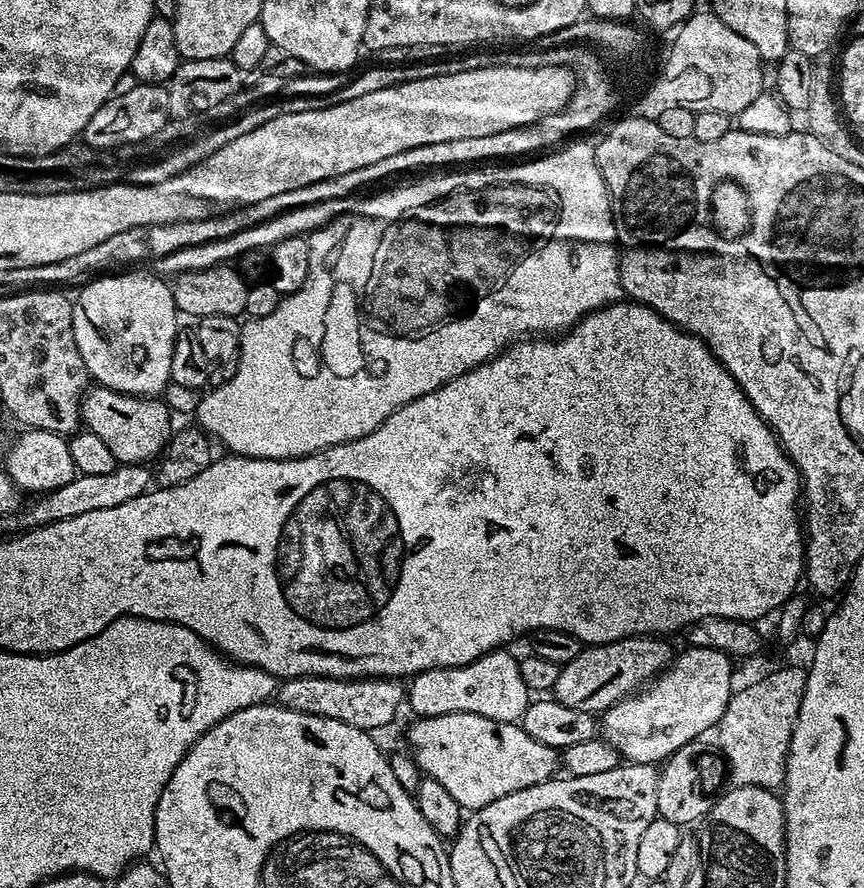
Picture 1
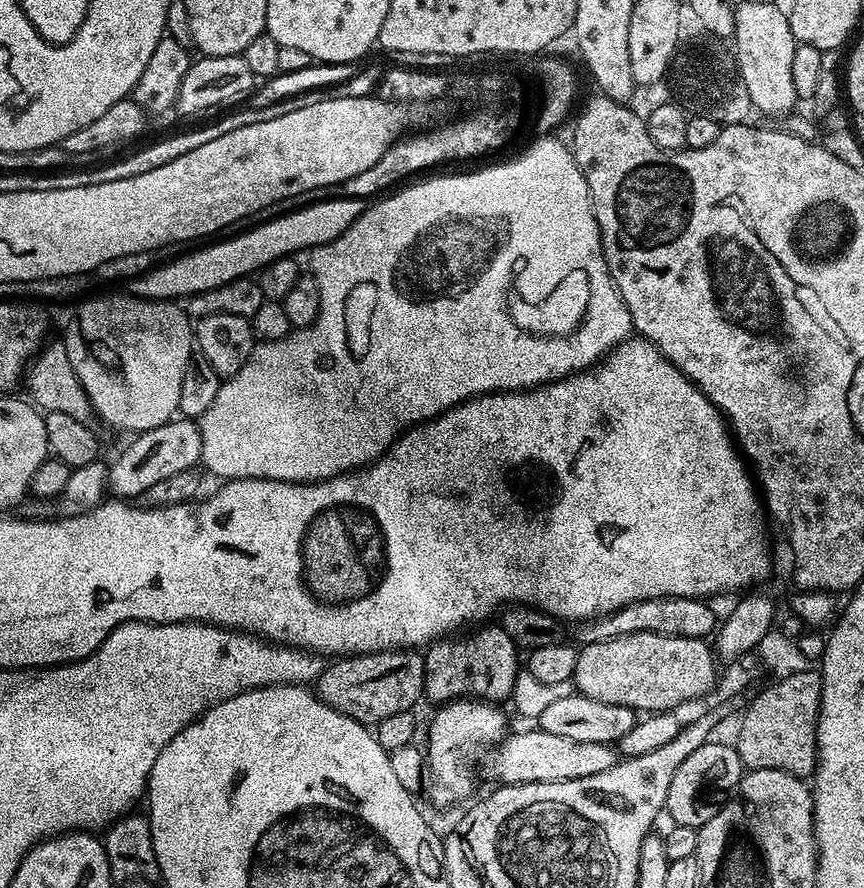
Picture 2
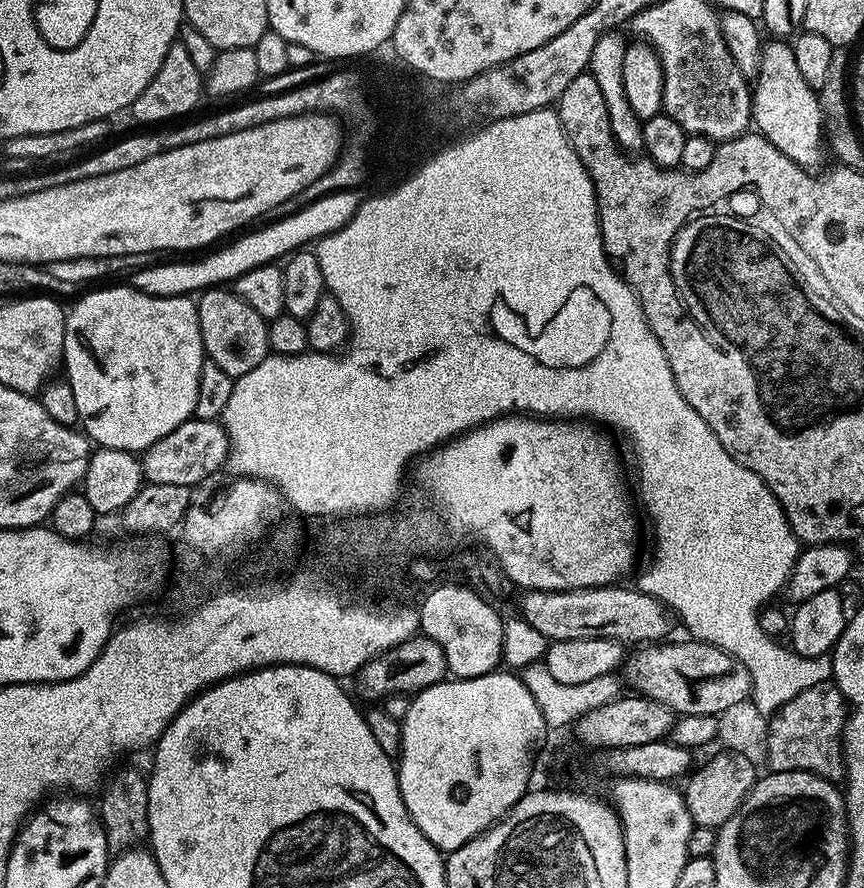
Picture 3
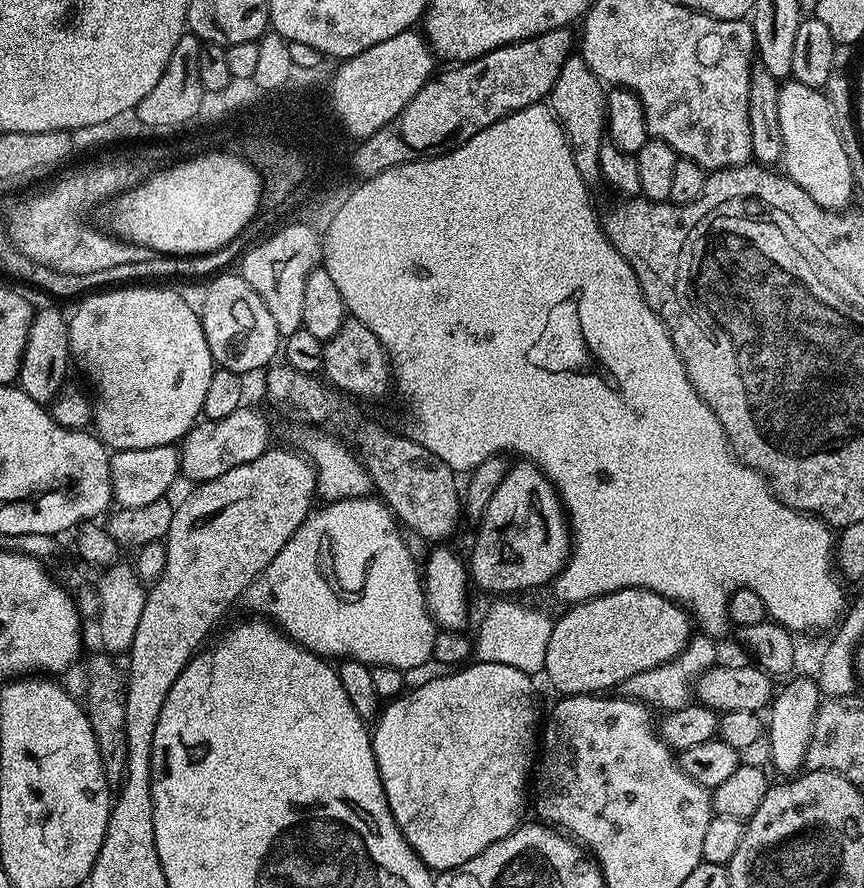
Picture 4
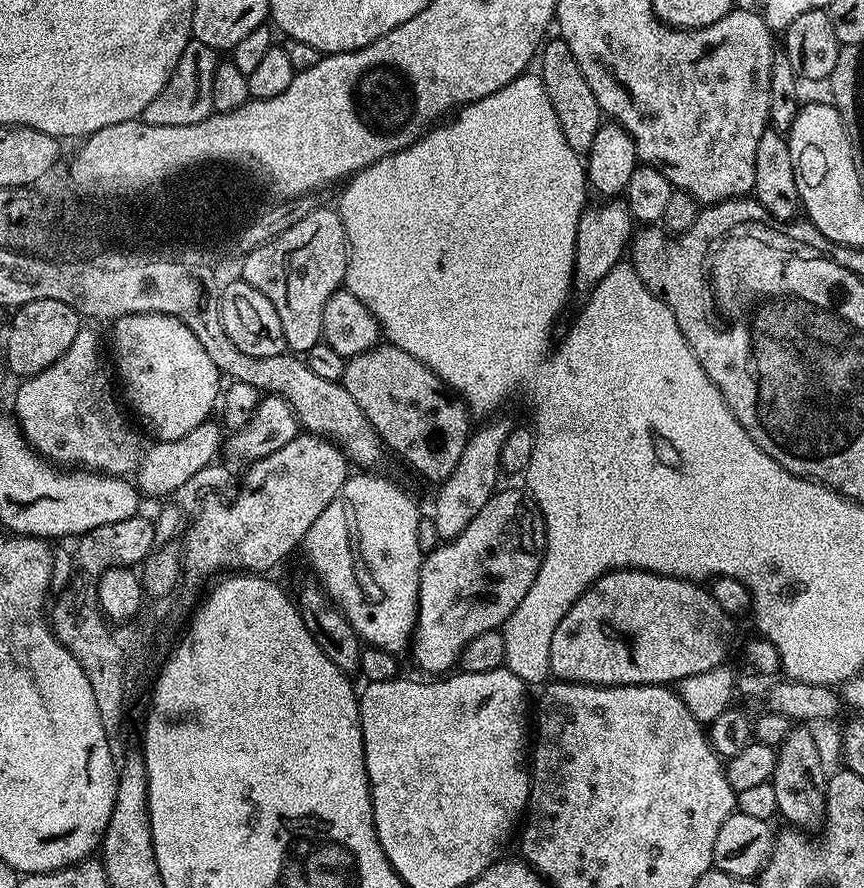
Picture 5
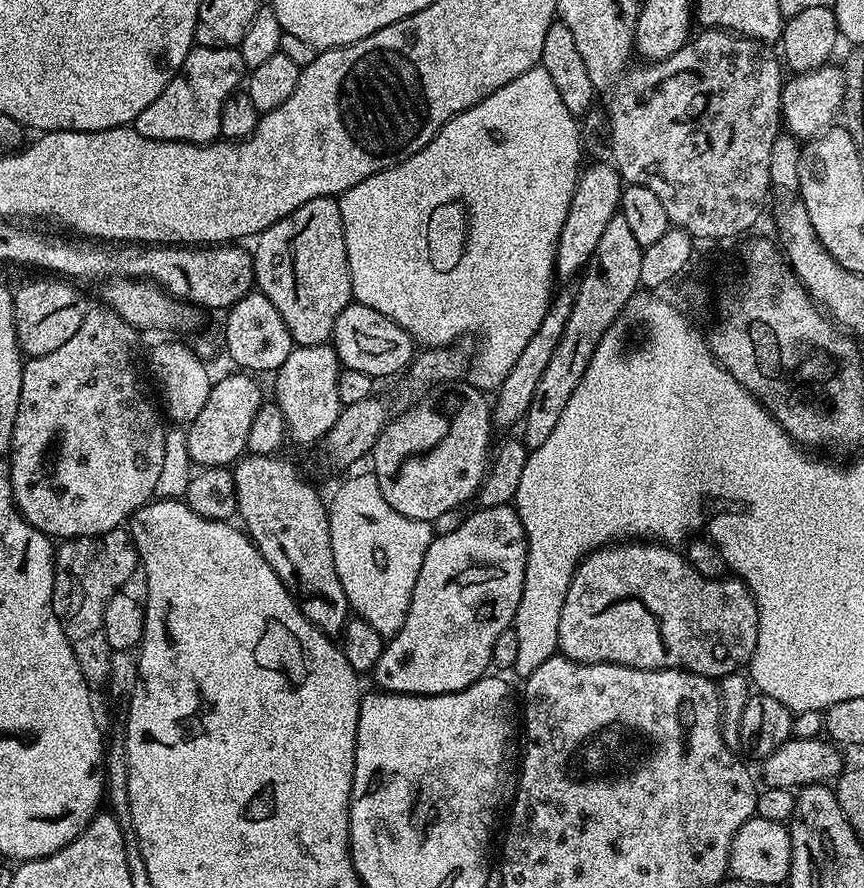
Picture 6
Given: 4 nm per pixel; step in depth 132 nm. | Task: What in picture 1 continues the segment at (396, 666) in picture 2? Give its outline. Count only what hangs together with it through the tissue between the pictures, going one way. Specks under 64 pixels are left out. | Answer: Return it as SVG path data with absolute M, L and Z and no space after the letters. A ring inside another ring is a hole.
M289 676L279 681L274 700L281 708L298 710L298 714L334 718L334 722L346 722L346 726L372 734L375 728L384 728L395 718L400 704L402 708L405 703L406 688L396 678L339 680L329 676Z

